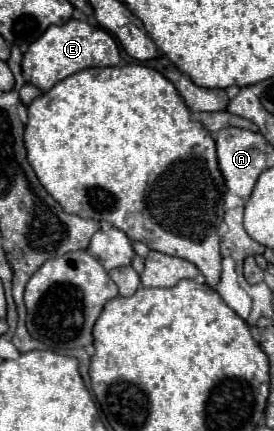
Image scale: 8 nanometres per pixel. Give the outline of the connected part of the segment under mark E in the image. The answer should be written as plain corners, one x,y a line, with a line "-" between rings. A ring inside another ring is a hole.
71,19
65,25
51,25
25,53
23,57
23,71
31,77
33,83
41,91
49,91
55,83
63,81
65,77
79,73
87,67
111,67
119,65
121,53
117,41
111,37
109,31
103,27
89,25
85,21

